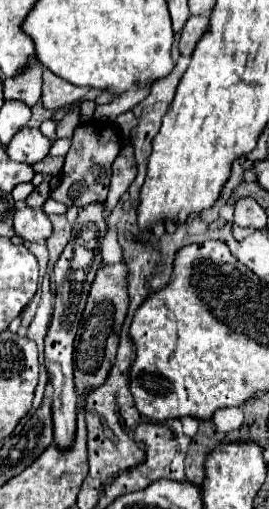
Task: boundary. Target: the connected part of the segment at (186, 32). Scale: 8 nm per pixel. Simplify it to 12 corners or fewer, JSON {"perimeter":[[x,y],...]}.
{"perimeter":[[191,16],[181,30],[181,56],[191,58],[209,18]]}

